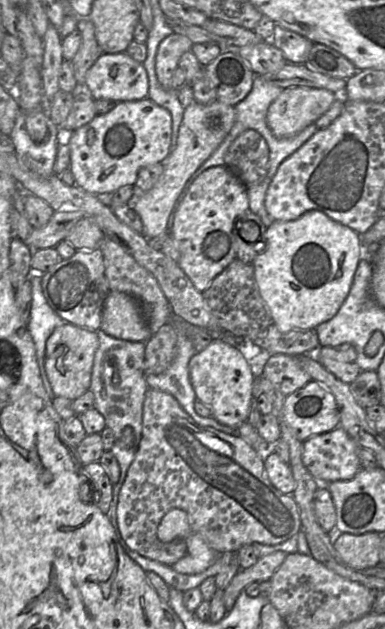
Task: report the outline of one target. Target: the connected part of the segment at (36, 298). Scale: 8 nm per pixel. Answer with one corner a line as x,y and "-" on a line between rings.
33,273
29,277
31,282
32,300
28,322
28,330
33,339
39,371
44,368
46,341
53,330
64,324
65,321
59,317
47,303
41,285
41,275

